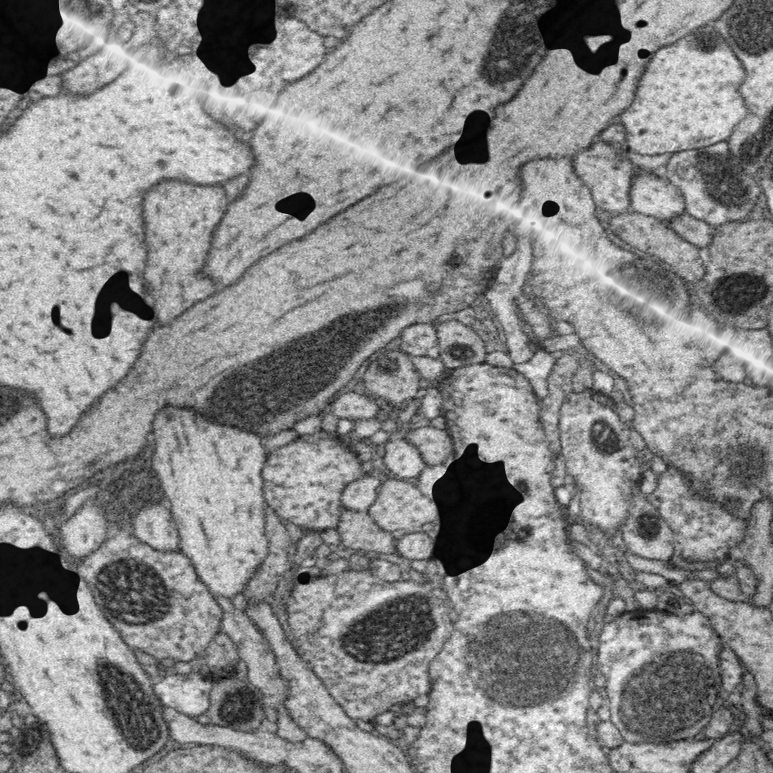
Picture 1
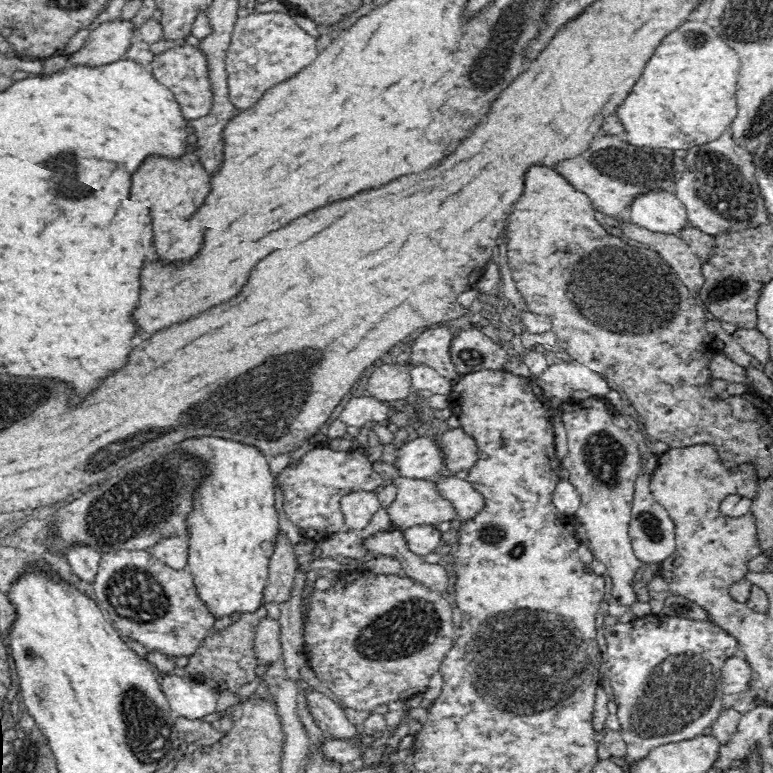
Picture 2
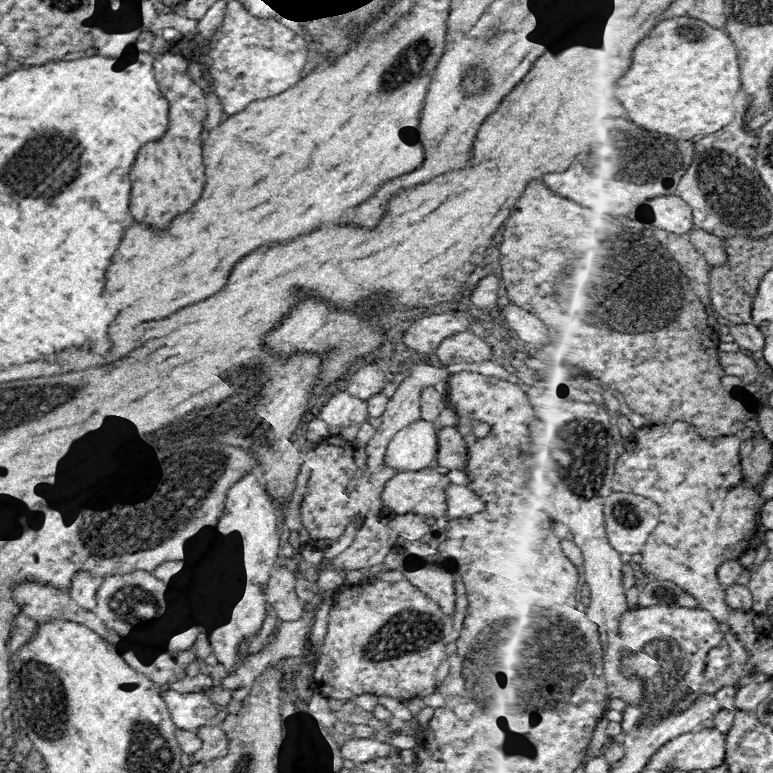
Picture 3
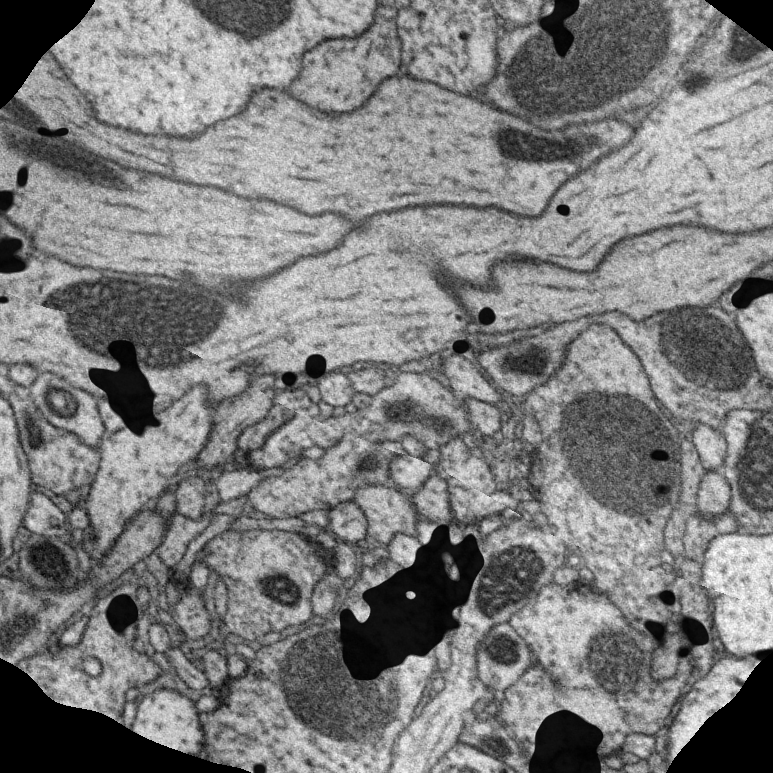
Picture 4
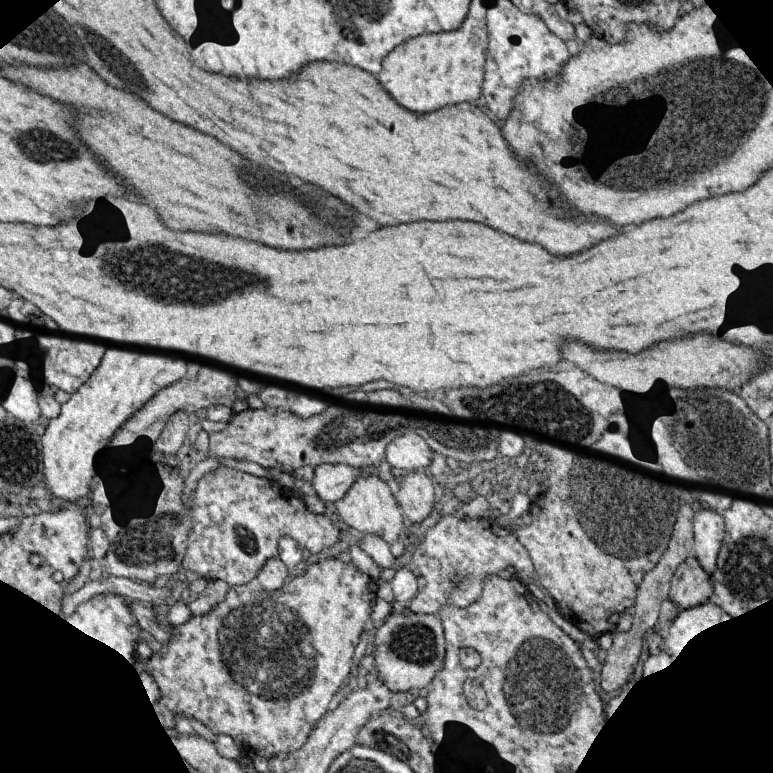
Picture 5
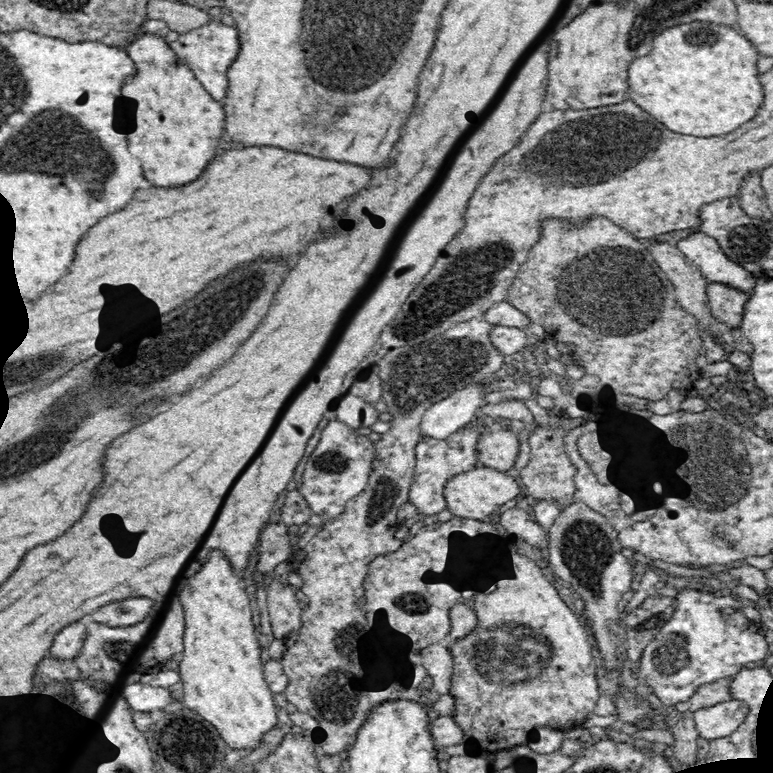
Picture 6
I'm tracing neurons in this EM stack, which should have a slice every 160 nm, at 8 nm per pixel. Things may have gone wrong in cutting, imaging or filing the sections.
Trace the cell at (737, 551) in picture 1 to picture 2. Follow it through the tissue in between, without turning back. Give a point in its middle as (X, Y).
(771, 506)

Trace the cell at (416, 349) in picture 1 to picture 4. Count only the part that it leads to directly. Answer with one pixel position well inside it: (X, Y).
(464, 378)

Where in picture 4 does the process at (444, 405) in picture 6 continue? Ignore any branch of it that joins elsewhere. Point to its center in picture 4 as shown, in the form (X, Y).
(410, 469)

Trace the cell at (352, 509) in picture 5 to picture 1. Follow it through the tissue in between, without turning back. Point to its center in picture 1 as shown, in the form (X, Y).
(398, 505)

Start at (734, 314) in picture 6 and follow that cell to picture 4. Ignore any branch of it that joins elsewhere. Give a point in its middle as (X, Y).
(715, 495)

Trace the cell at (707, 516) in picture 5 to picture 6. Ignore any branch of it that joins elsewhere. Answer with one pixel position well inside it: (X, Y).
(717, 267)

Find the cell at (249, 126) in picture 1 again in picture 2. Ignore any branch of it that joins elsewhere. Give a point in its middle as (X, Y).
(186, 70)

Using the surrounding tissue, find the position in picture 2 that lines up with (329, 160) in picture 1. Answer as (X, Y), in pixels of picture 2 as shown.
(314, 155)

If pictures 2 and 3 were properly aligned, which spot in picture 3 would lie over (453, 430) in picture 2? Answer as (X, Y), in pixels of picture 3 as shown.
(432, 425)

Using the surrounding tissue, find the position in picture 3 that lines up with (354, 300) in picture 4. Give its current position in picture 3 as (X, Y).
(311, 332)

